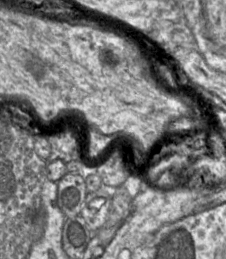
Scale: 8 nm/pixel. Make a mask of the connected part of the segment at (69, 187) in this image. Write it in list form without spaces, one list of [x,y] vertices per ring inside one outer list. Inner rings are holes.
[[[66,173],[57,182],[57,204],[66,218],[80,215],[88,194],[84,178]]]

